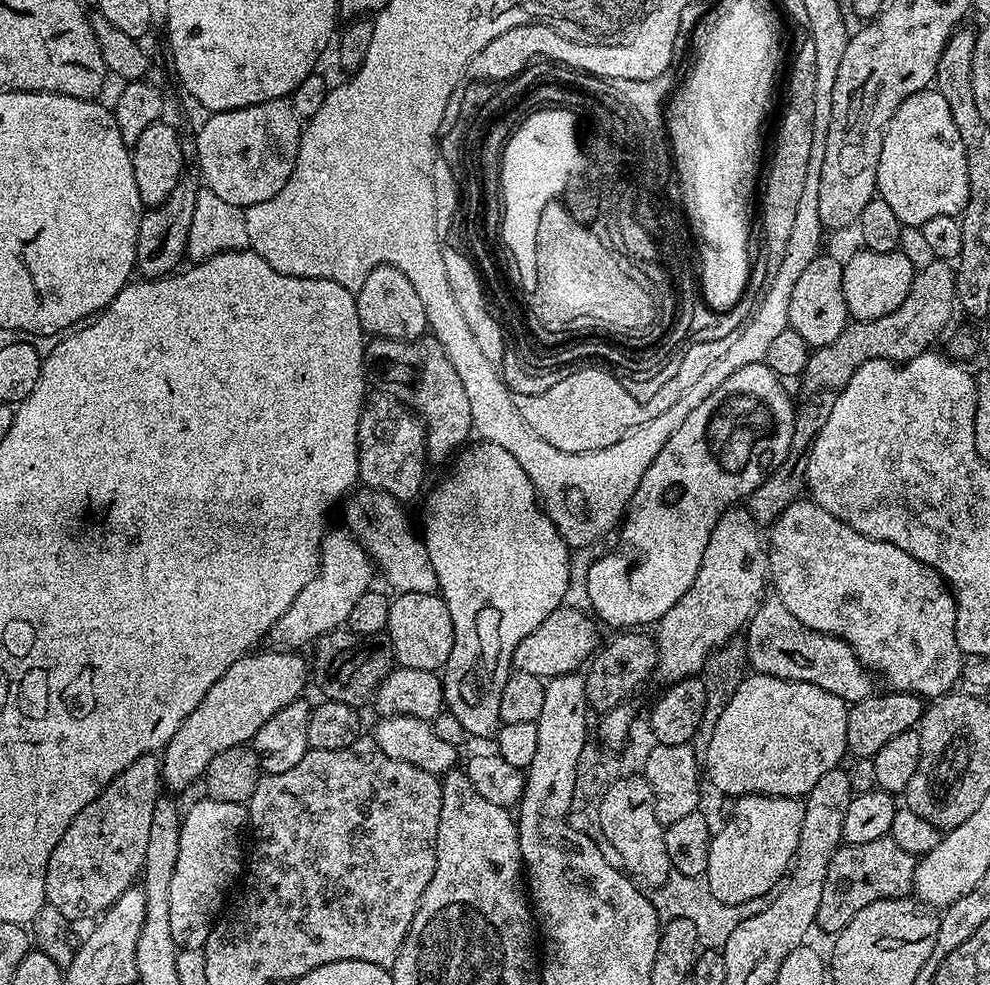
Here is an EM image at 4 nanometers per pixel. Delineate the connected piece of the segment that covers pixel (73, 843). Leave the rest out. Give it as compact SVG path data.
M156 754L139 756L118 778L114 778L66 826L66 834L54 846L54 854L50 854L50 862L46 866L46 886L42 896L47 903L54 906L61 914L66 914L70 922L88 920L107 912L109 906L118 897L137 883L146 858L146 842L150 842L150 821L154 819L154 806L162 795L162 777L160 775L161 757Z

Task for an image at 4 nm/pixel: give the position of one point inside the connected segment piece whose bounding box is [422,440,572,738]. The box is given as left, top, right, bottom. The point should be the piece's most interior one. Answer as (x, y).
(502, 567)

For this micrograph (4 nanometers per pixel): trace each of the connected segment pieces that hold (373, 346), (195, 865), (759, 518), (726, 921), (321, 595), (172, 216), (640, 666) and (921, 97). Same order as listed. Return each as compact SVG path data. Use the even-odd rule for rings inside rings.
M425 334L418 340L369 339L364 349L364 362L371 383L373 380L383 395L394 397L420 417L429 461L451 457L469 439L467 436L473 435L466 390L462 390L462 380L454 374L454 366L450 366L450 358L446 358L446 350L442 350L435 336Z
M211 801L210 808L212 817L200 828L200 844L193 848L182 846L178 850L174 879L170 881L170 934L174 934L174 942L180 950L203 949L206 938L212 933L212 925L225 907L228 884L235 880L237 883L242 872L240 835L246 832L248 809L243 803L218 801Z
M947 260L930 262L930 266L918 268L910 286L910 294L906 294L906 302L894 310L894 314L886 314L877 320L858 320L850 322L826 346L815 349L806 362L806 370L799 377L800 393L795 393L794 438L790 442L790 450L782 462L764 479L747 497L746 507L752 522L757 526L771 526L795 500L801 499L806 488L804 465L816 435L826 426L826 418L830 418L830 410L834 410L834 402L840 392L850 382L854 370L871 360L890 360L903 362L913 360L923 352L929 351L932 344L944 332L944 327L952 320L952 311L957 311L956 302L956 270Z
M677 872L672 873L664 884L653 889L649 900L661 923L672 921L674 918L687 918L692 922L698 932L699 942L703 949L722 950L734 927L738 926L738 923L744 921L752 912L751 903L738 905L721 903L712 896L707 882L701 877L686 876Z
M325 531L324 539L320 542L320 566L316 576L302 586L290 610L286 610L286 614L282 614L282 618L278 618L272 627L270 640L276 643L273 645L277 649L304 650L326 633L343 629L350 618L350 609L357 604L358 598L362 598L362 594L373 587L374 565L363 546L347 531L332 531Z
M185 174L180 177L178 186L174 186L174 190L170 190L170 198L166 198L161 204L149 207L141 215L135 266L135 271L141 277L167 276L175 273L181 267L180 259L183 261L186 256L190 221L194 218L194 205L201 186L201 181L196 176L194 178L191 174Z
M624 630L608 645L605 643L593 655L587 665L588 672L583 673L584 689L588 699L589 709L593 713L603 714L612 708L621 707L627 696L632 696L648 679L653 679L656 670L656 641L644 630ZM605 647L605 648L604 648ZM604 648L604 649L603 649Z
M938 90L910 94L890 118L878 162L876 191L898 214L901 225L918 228L930 218L959 217L968 204L970 182L962 134L954 126L950 105Z

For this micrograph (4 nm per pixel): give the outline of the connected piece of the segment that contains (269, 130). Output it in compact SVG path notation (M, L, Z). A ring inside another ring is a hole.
M286 98L209 115L196 138L196 156L205 187L212 189L218 198L243 209L272 198L293 173L302 131L302 121Z

